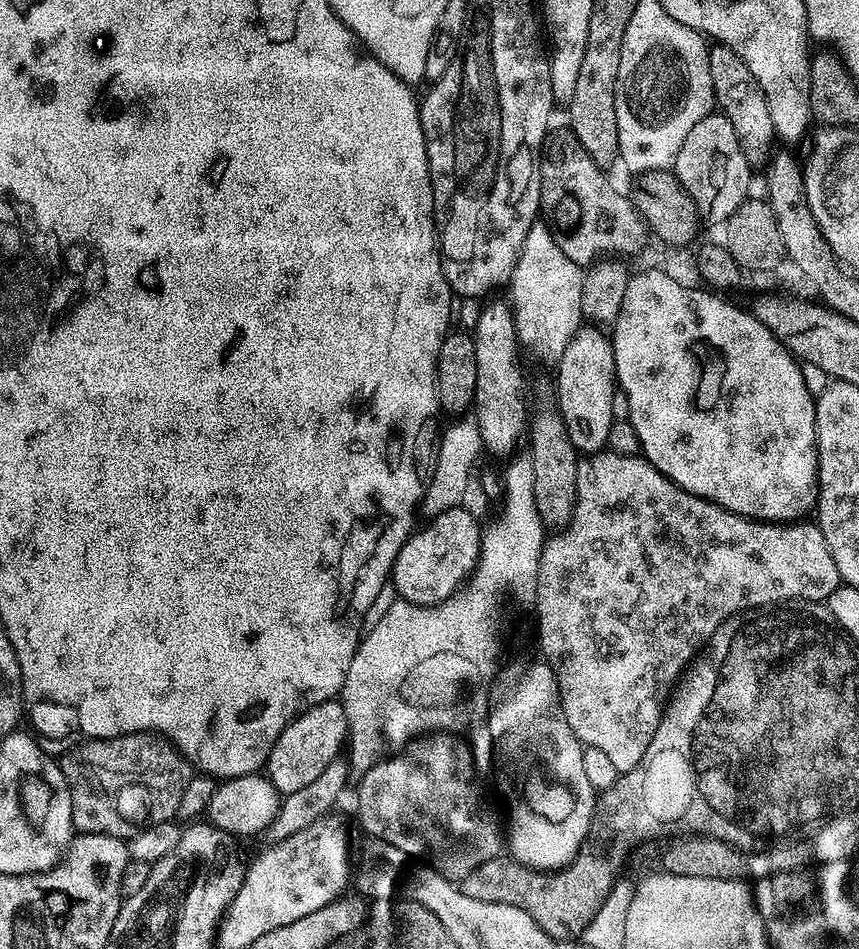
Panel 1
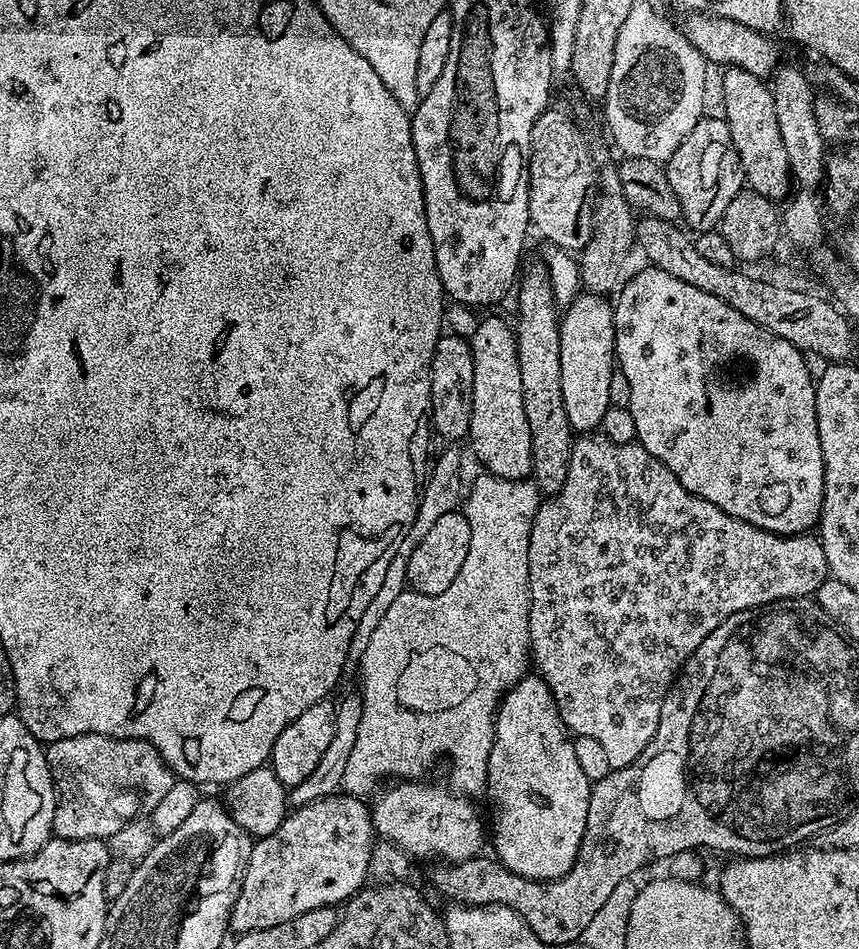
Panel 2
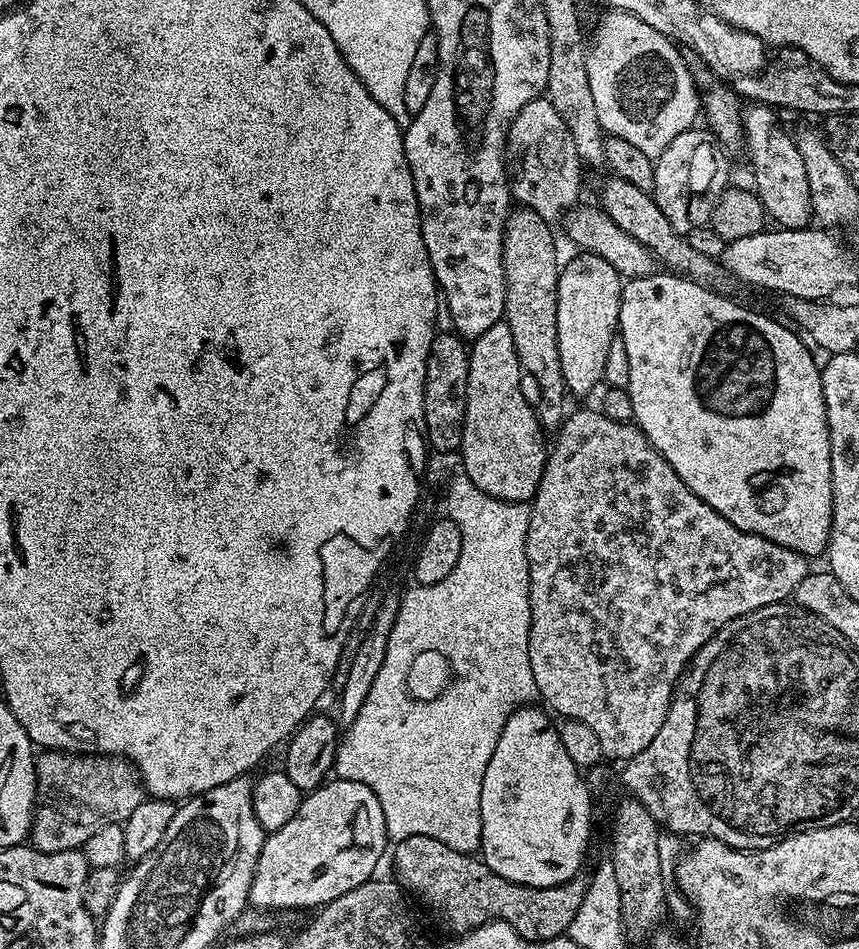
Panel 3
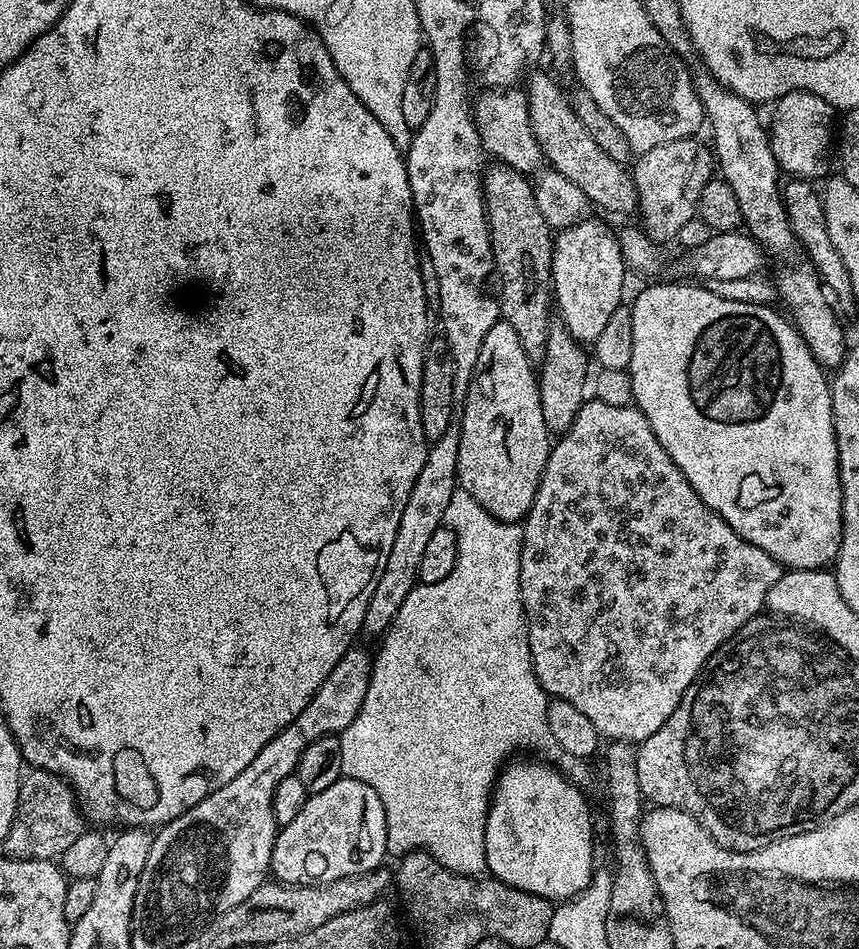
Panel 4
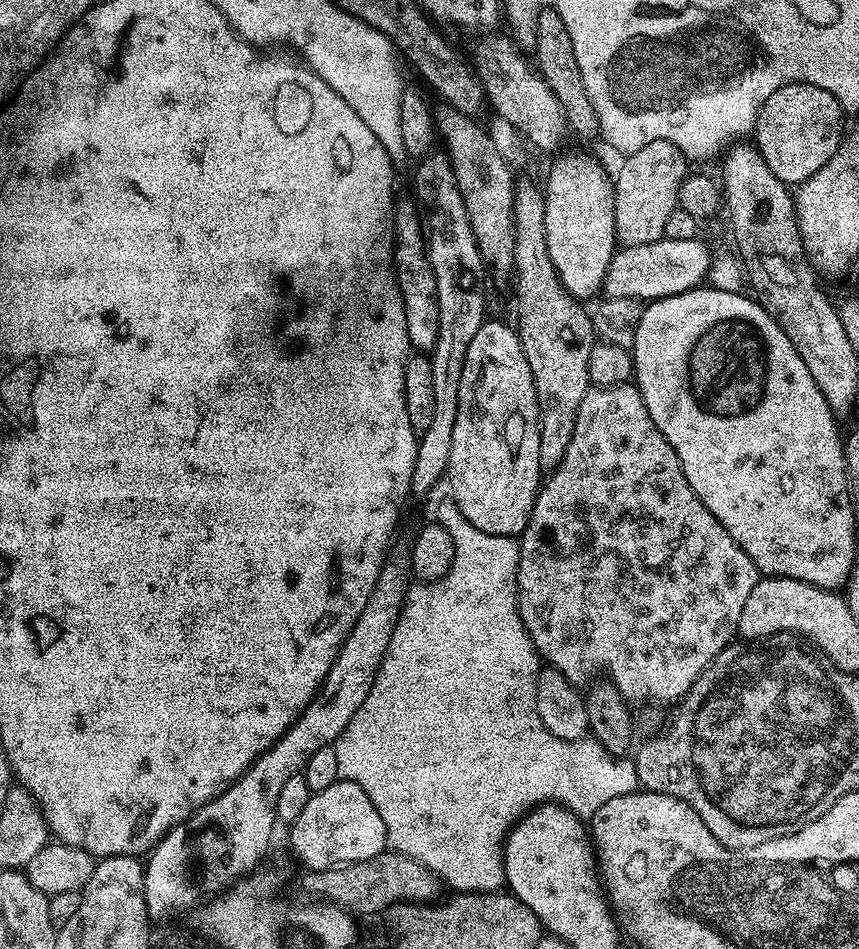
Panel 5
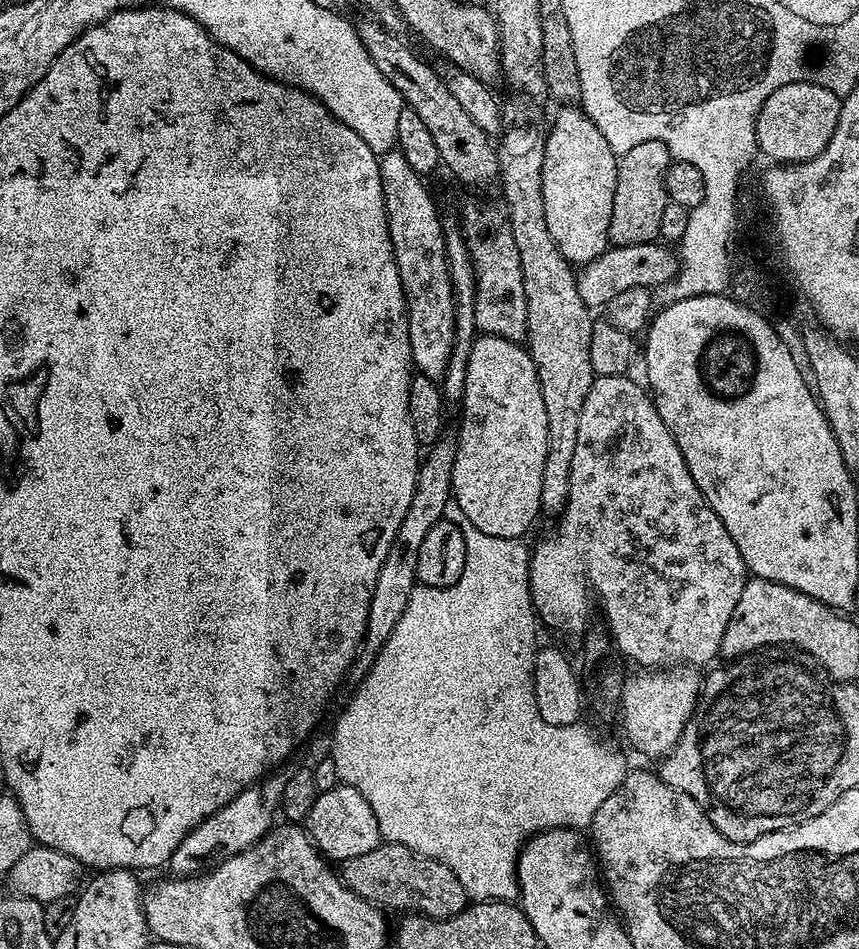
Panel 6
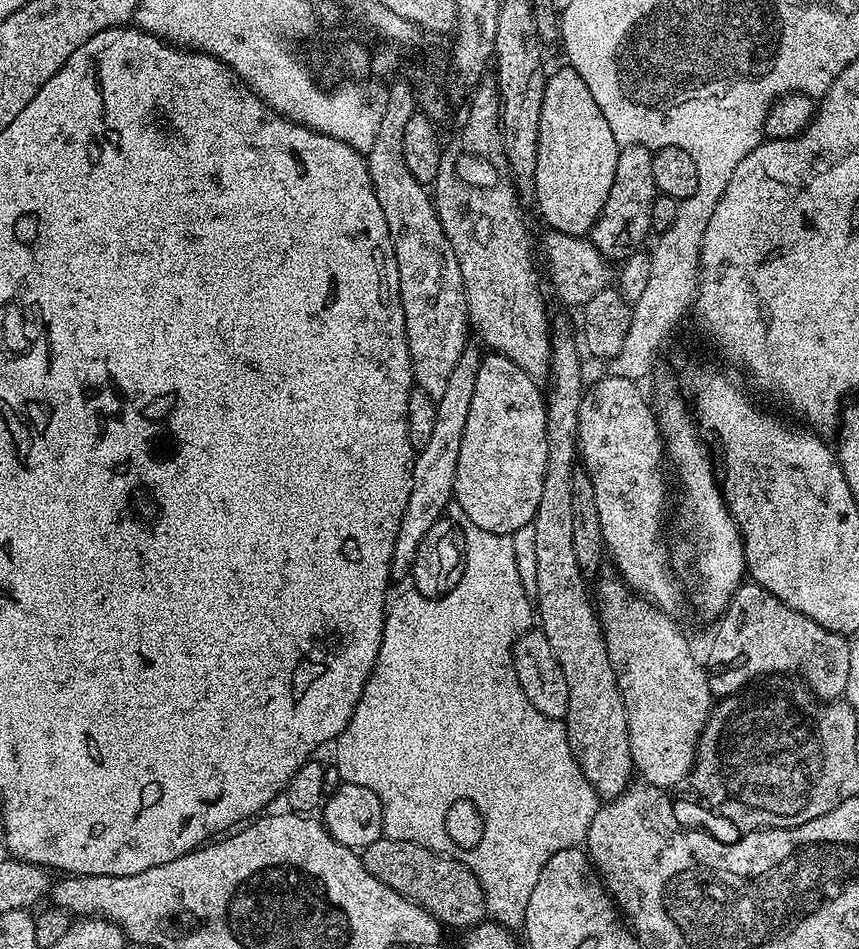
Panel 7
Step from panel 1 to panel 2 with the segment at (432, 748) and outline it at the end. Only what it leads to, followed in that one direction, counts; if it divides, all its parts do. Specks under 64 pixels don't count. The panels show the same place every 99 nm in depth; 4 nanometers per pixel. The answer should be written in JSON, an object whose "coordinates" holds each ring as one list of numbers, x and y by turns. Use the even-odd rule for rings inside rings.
{"coordinates":[[396,782,393,788,388,788,380,797,375,797,376,805,371,805,372,826,375,835,387,838,396,847,404,849,411,857,437,856,440,862,459,862,471,860,481,855,480,848,486,844,486,824,480,821,480,812,475,808,469,797,453,790,451,787,443,788,440,784,420,784,424,782]]}

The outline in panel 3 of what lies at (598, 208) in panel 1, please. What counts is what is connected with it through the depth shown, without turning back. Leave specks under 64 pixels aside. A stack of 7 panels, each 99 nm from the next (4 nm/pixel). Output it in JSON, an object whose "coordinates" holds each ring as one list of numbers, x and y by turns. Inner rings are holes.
{"coordinates":[[547,98,526,102,526,106,522,106,522,110,516,115,516,119,508,125,506,167,517,205,534,210,534,214,549,222,556,222,558,218,560,220,565,213,577,207,582,165,574,150,574,138,570,138,570,130,566,130,566,122,562,122,558,110,554,110,554,106]]}

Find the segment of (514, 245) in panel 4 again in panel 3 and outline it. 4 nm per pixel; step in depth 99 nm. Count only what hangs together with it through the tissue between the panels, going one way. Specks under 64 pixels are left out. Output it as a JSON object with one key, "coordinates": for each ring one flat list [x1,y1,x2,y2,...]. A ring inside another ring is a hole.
{"coordinates":[[523,206,508,213,504,227,504,299,503,323,510,326,514,350,518,354,523,375,540,387,538,415,544,430,559,429,566,419,562,378,562,362,558,354,558,278,561,261,556,261,556,240,552,237,553,225,534,210]]}

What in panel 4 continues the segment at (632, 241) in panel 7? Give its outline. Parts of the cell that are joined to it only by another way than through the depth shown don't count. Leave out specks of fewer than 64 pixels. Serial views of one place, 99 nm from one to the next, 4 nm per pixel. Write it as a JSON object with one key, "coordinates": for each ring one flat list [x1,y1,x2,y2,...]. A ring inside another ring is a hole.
{"coordinates":[[699,139,675,140,674,142,662,142,662,146,654,146,650,150,639,153,635,161,636,168,631,169,632,181,638,190,638,217,643,231,650,239,657,242,675,241,678,230,682,230,685,222,690,222,697,215,702,186,713,179,714,176,714,152,707,143,699,144]]}

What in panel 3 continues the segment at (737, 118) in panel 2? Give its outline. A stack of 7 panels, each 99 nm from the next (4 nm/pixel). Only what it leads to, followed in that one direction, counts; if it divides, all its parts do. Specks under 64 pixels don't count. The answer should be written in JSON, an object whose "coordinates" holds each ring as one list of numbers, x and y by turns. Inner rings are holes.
{"coordinates":[[752,102,743,109,744,144,748,148,748,160,752,163,752,180,756,196,762,202,765,213,772,216,781,228,807,228,813,223,810,178,806,178,806,166,802,154,798,154,795,139,780,125,777,109,759,102]]}

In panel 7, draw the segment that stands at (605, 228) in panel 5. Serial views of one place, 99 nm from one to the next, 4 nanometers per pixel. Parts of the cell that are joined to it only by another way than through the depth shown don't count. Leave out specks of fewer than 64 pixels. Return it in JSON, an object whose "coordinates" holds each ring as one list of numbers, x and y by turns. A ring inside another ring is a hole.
{"coordinates":[[563,67,553,76,551,73,544,81,542,114,538,122,538,166,534,170,534,201,540,207,551,231,584,236,591,233,596,219,602,214,602,206,606,206,606,198,610,198,610,186,614,186,614,170,618,167,621,145,617,144,602,110,598,110,598,102,594,102,586,82,582,82,582,78,572,67]]}

